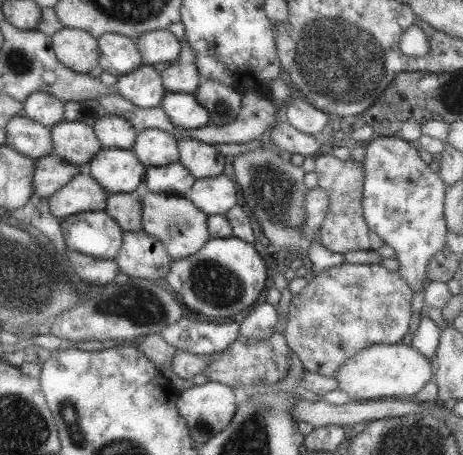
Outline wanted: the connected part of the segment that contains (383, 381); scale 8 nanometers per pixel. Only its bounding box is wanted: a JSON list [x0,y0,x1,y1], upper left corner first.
[335,344,432,401]

